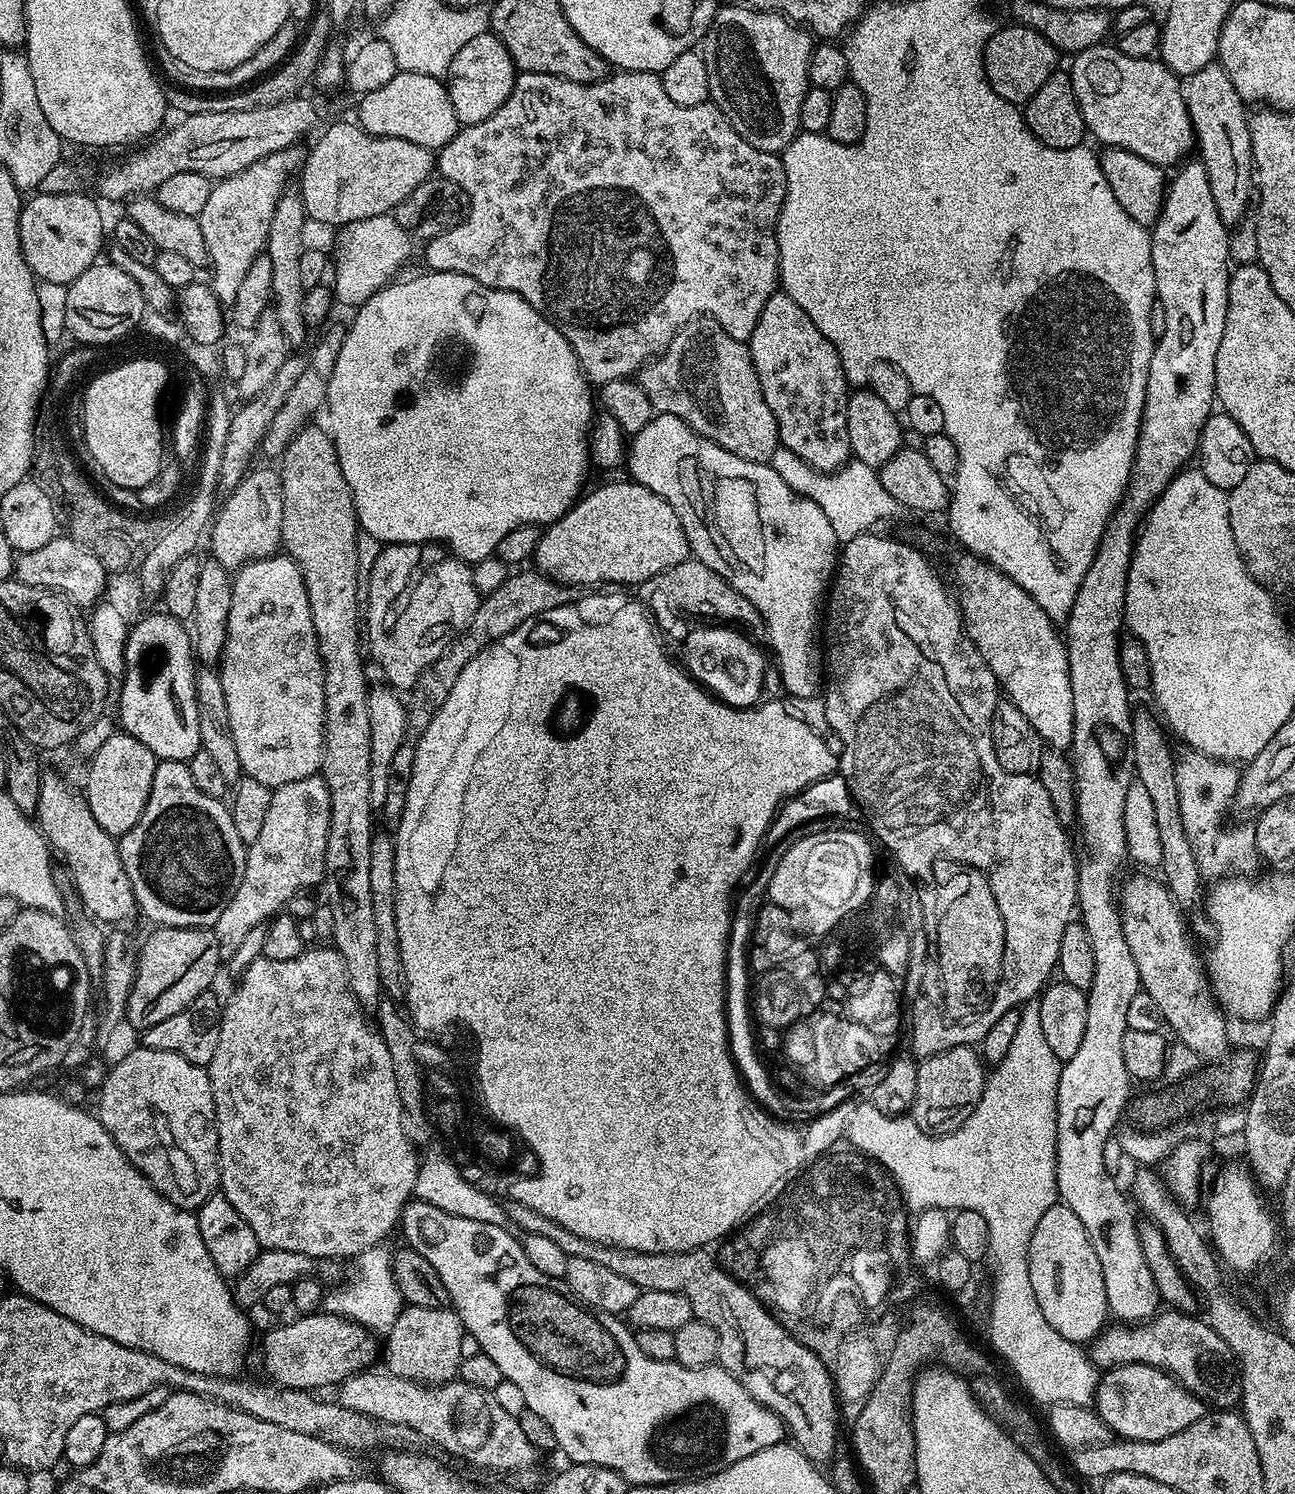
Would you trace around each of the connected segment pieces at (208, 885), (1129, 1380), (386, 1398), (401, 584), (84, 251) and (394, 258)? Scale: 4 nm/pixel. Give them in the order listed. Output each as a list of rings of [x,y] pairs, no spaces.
[[[161,760],[154,770],[154,782],[150,786],[150,798],[146,802],[146,810],[142,810],[142,818],[134,822],[134,826],[127,834],[119,837],[120,857],[122,866],[126,870],[126,878],[130,878],[130,886],[134,890],[137,909],[148,920],[153,920],[153,925],[165,928],[212,928],[218,922],[222,910],[226,910],[226,902],[234,898],[234,890],[238,890],[238,882],[242,882],[242,874],[246,870],[246,845],[242,838],[238,838],[238,830],[234,830],[232,813],[229,805],[224,800],[210,798],[210,794],[202,794],[198,786],[194,786],[194,778],[190,778],[187,763],[182,760]]]
[[[1124,1364],[1120,1368],[1109,1368],[1101,1375],[1100,1385],[1096,1388],[1094,1411],[1108,1427],[1109,1433],[1126,1440],[1154,1442],[1170,1438],[1170,1434],[1178,1434],[1186,1430],[1186,1426],[1198,1422],[1198,1418],[1206,1415],[1206,1405],[1203,1400],[1187,1392],[1174,1377],[1160,1368],[1149,1364]]]
[[[365,1370],[356,1372],[346,1378],[338,1386],[338,1403],[346,1410],[354,1410],[358,1414],[366,1414],[372,1420],[382,1424],[405,1424],[414,1430],[421,1441],[429,1440],[437,1444],[444,1452],[473,1464],[476,1468],[489,1468],[492,1472],[520,1472],[523,1468],[532,1468],[536,1464],[538,1450],[526,1439],[517,1417],[506,1414],[502,1406],[498,1406],[498,1398],[487,1388],[470,1386],[470,1382],[448,1380],[445,1384],[421,1384],[419,1380],[407,1380],[395,1376],[387,1370]]]
[[[390,544],[381,547],[370,570],[366,587],[366,648],[380,663],[384,676],[393,689],[410,690],[423,672],[440,657],[449,644],[464,631],[478,610],[482,595],[475,588],[472,568],[449,554],[441,545]]]
[[[71,192],[70,194],[46,194],[45,196],[36,194],[33,196],[33,200],[29,199],[27,203],[25,203],[22,214],[20,215],[20,241],[22,242],[22,254],[26,258],[30,270],[36,275],[37,281],[58,283],[65,286],[72,284],[74,278],[78,278],[78,274],[82,274],[90,265],[97,263],[97,261],[101,259],[100,247],[104,244],[104,236],[106,240],[106,224],[104,228],[104,220],[100,217],[100,208],[90,197],[88,197],[88,194],[81,194],[78,192]]]
[[[395,215],[362,218],[339,229],[334,252],[334,296],[337,301],[351,306],[365,304],[375,292],[380,291],[393,279],[392,276],[412,252],[413,237],[398,226]]]

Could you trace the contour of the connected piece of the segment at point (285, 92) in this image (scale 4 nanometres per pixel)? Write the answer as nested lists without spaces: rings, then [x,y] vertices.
[[[320,10],[313,15],[306,31],[299,37],[295,48],[278,68],[269,72],[263,78],[257,80],[251,86],[242,87],[235,91],[225,91],[223,94],[205,94],[203,91],[189,91],[185,87],[172,86],[166,92],[166,104],[184,116],[194,114],[222,114],[223,112],[233,112],[234,110],[254,110],[262,106],[278,106],[278,102],[286,102],[290,98],[301,95],[305,91],[304,87],[313,83],[316,75],[316,68],[320,65],[320,59],[325,52],[329,51],[330,44],[328,38],[334,31],[332,19],[327,11]]]

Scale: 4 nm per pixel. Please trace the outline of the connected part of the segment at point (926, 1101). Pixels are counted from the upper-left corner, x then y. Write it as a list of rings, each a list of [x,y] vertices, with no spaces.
[[[971,1046],[951,1048],[945,1052],[939,1052],[937,1056],[921,1059],[916,1073],[918,1074],[918,1094],[914,1094],[914,1102],[910,1109],[910,1116],[915,1127],[934,1136],[945,1136],[958,1130],[962,1122],[966,1122],[966,1118],[974,1114],[974,1106],[978,1106],[986,1083],[986,1064],[975,1047],[974,1049]]]

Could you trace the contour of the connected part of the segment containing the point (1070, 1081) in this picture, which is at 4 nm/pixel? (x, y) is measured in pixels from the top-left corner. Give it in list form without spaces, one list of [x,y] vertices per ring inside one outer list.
[[[1184,162],[1175,169],[1176,177],[1169,179],[1164,194],[1164,205],[1160,216],[1150,229],[1152,238],[1152,265],[1156,279],[1156,298],[1166,312],[1166,330],[1155,341],[1150,370],[1146,380],[1146,402],[1140,423],[1140,436],[1136,440],[1136,461],[1132,464],[1132,477],[1120,504],[1108,520],[1096,556],[1090,562],[1090,570],[1082,578],[1082,586],[1074,598],[1074,606],[1066,621],[1066,647],[1068,669],[1070,670],[1070,694],[1074,694],[1074,734],[1070,749],[1070,763],[1076,793],[1075,819],[1080,819],[1080,832],[1088,853],[1078,864],[1076,877],[1076,899],[1078,916],[1090,934],[1094,950],[1094,982],[1087,989],[1086,1034],[1078,1046],[1074,1058],[1063,1061],[1058,1078],[1056,1099],[1056,1191],[1059,1199],[1074,1214],[1094,1246],[1094,1254],[1102,1262],[1102,1278],[1106,1282],[1108,1310],[1117,1321],[1129,1326],[1143,1324],[1152,1319],[1161,1307],[1160,1291],[1146,1266],[1142,1254],[1142,1242],[1138,1242],[1138,1219],[1129,1197],[1116,1185],[1117,1177],[1104,1165],[1106,1142],[1113,1139],[1116,1123],[1128,1104],[1130,1077],[1123,1058],[1123,1036],[1128,1031],[1126,1012],[1134,996],[1142,991],[1138,966],[1126,938],[1122,934],[1122,918],[1118,903],[1118,881],[1120,867],[1129,859],[1126,842],[1124,811],[1126,794],[1134,783],[1132,762],[1132,714],[1133,705],[1128,705],[1130,689],[1124,680],[1120,665],[1120,637],[1124,622],[1126,582],[1132,565],[1132,554],[1138,539],[1138,529],[1150,509],[1159,501],[1176,478],[1176,473],[1185,467],[1188,459],[1197,455],[1200,447],[1200,431],[1214,411],[1216,400],[1216,359],[1218,345],[1222,342],[1222,330],[1226,330],[1226,306],[1228,305],[1228,277],[1230,275],[1230,232],[1218,218],[1218,206],[1214,206],[1214,194],[1210,194],[1210,182],[1206,178],[1204,165],[1199,162]]]

